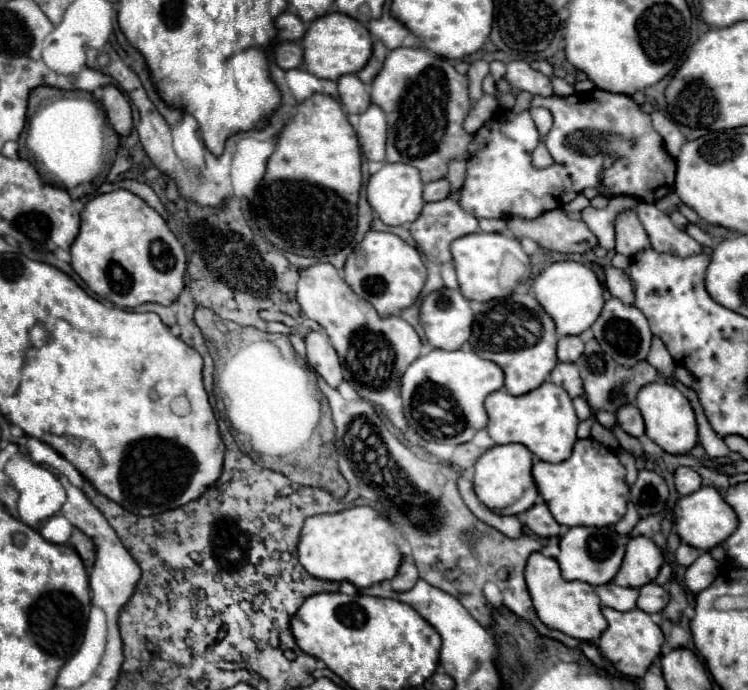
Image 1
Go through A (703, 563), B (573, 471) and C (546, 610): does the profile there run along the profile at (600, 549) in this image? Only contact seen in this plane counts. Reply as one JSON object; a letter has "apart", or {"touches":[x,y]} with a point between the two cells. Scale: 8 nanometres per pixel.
{"A":"apart","B":{"touches":[590,526]},"C":{"touches":[572,580]}}

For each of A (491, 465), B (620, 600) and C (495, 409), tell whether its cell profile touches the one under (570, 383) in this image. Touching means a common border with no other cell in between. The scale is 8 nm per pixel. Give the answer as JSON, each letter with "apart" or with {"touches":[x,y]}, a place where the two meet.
{"A":"apart","B":"apart","C":{"touches":[564,389]}}

